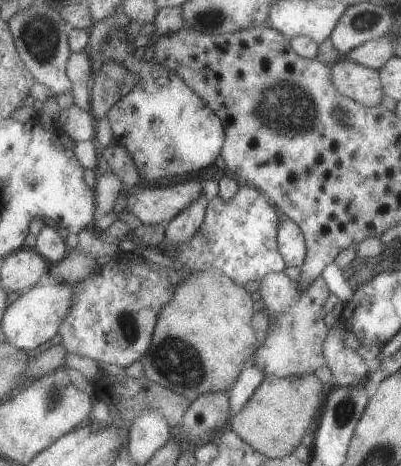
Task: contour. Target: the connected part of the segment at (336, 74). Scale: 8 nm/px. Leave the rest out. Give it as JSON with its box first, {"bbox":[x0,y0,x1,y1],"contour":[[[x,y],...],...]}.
{"bbox":[330,57,384,107],"contour":[[[344,57],[331,65],[330,71],[332,85],[340,95],[364,107],[380,105],[384,94],[377,70],[364,67]]]}

